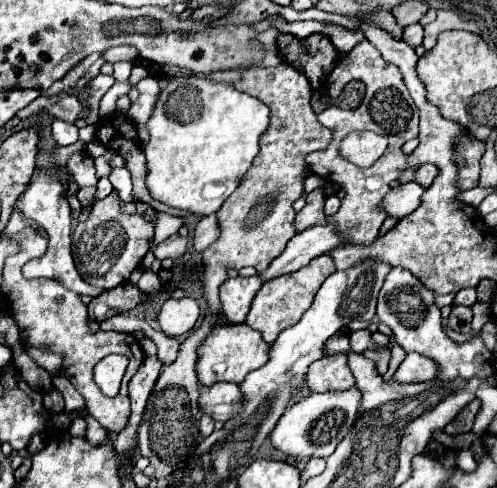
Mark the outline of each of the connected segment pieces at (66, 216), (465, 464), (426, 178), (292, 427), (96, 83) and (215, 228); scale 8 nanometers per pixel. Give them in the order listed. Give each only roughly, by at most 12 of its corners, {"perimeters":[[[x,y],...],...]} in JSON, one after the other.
{"perimeters":[[[48,171],[24,193],[22,213],[48,233],[48,249],[22,275],[50,277],[78,295],[82,281],[72,259],[66,187]],[[472,448],[457,450],[456,466],[474,471],[477,462]],[[422,165],[416,173],[416,181],[422,187],[434,183],[438,175],[436,165]],[[312,393],[270,433],[290,457],[330,457],[362,393]],[[98,75],[88,83],[88,107],[94,121],[100,118],[99,102],[114,85],[112,75]],[[216,215],[202,217],[194,231],[194,251],[202,253],[220,235]]]}

